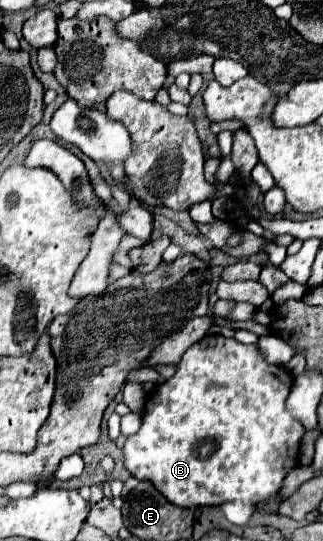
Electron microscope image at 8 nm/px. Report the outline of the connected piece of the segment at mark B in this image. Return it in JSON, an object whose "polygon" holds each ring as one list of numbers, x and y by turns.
{"polygon":[[222,335,204,337,192,345,178,371,146,401,142,427,124,445,124,465,140,481,150,481,170,503,178,507,222,505,228,501,260,503,278,493,284,477,298,463,298,449,304,427,288,415,284,401,292,377,286,369,262,359,254,345,238,343]]}

